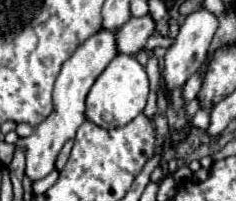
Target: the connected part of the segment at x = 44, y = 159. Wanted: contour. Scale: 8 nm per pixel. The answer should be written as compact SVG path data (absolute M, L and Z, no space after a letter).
M100 29L94 35L90 35L74 53L72 57L62 65L62 71L54 85L54 111L52 115L42 121L34 133L26 139L18 139L16 145L22 145L26 149L26 175L36 181L46 177L54 169L54 161L62 149L62 145L76 135L76 129L86 121L84 117L84 103L90 87L98 79L98 75L108 67L108 63L118 55L116 49L116 31Z

